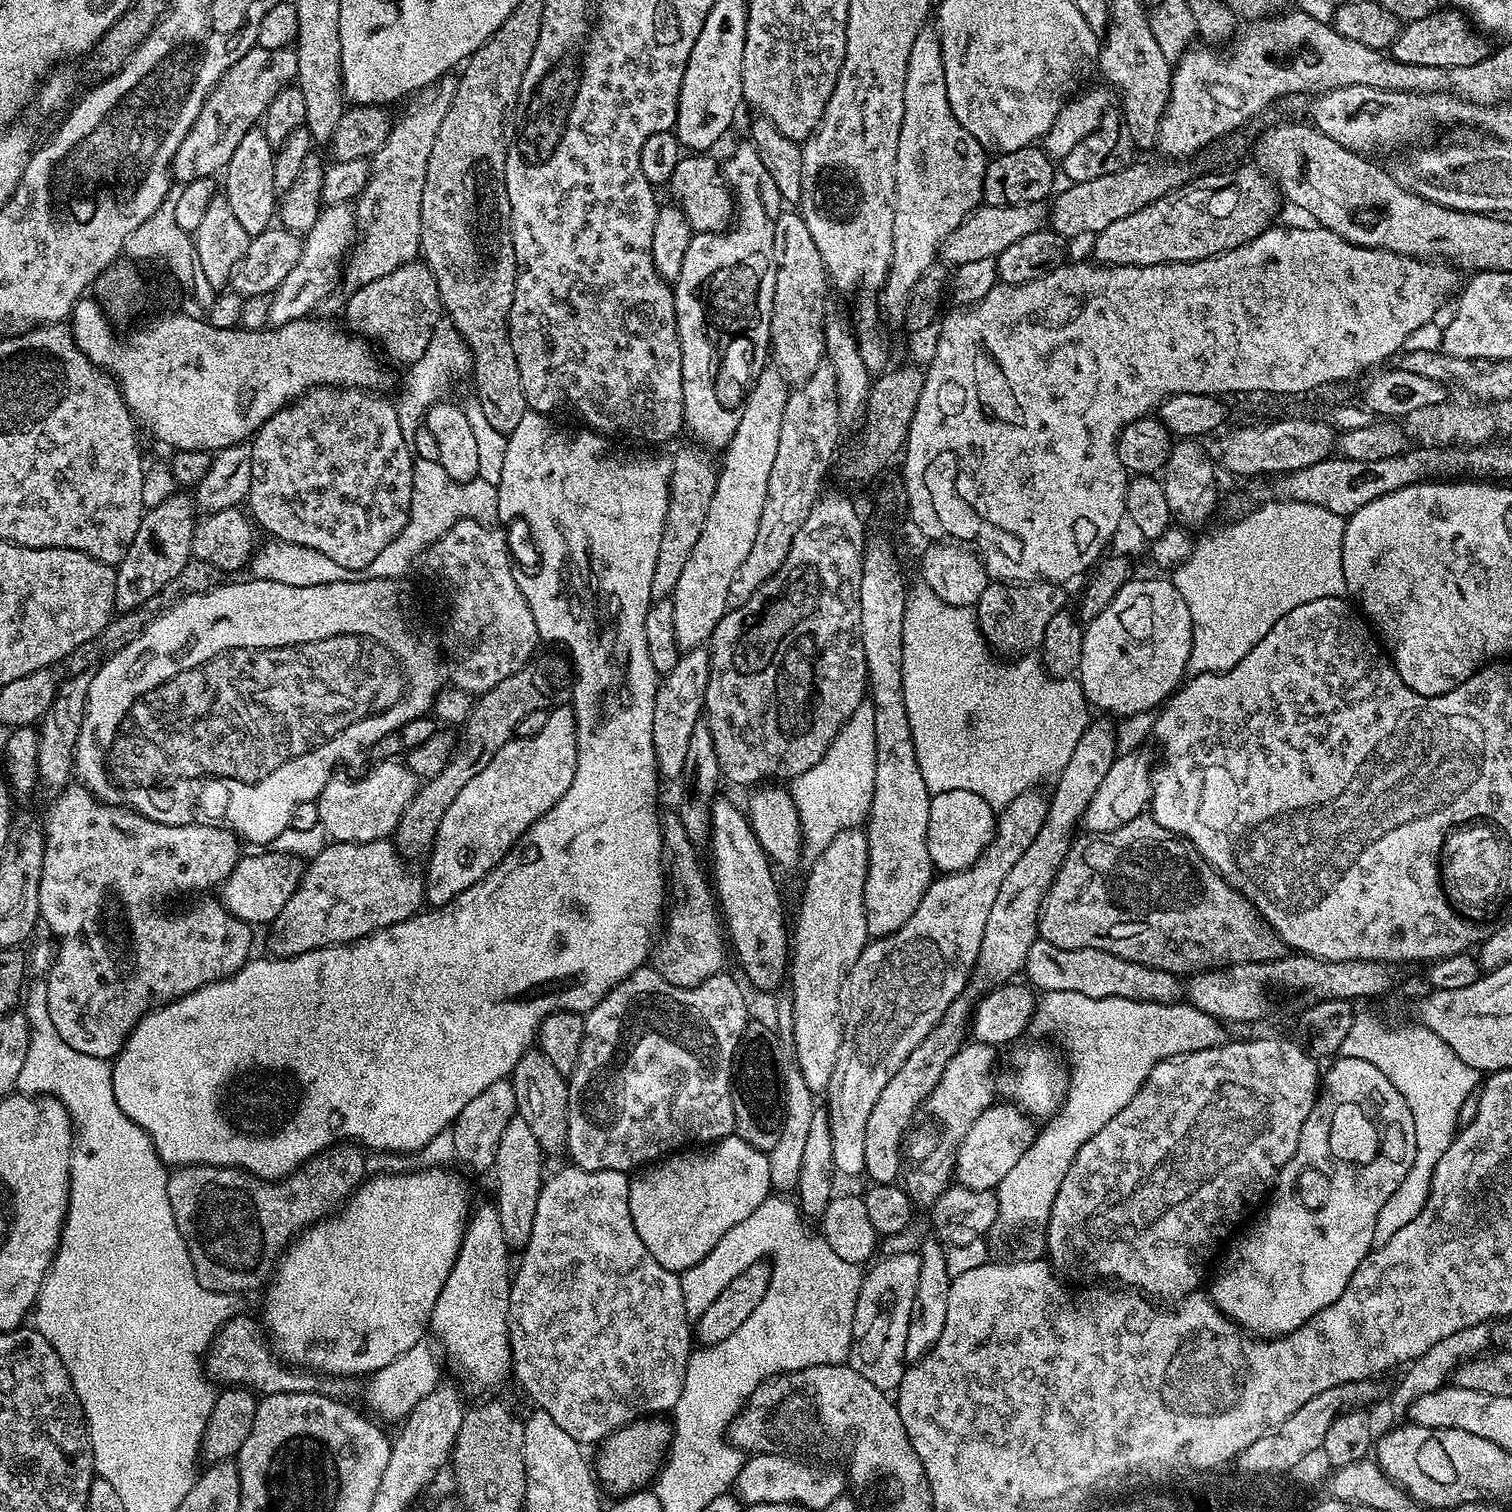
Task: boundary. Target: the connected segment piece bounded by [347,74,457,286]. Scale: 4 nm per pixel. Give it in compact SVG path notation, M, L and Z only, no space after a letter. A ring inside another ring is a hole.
M445 75L439 81L436 93L425 104L417 106L413 112L408 112L399 121L393 123L388 131L386 142L371 157L371 176L360 195L354 200L354 211L358 225L358 243L351 249L348 260L348 280L352 286L369 284L403 264L411 264L421 251L420 246L420 211L422 210L422 186L426 182L426 170L430 150L434 146L434 138L438 134L438 126L442 126L442 118L446 118L446 110L450 106L452 96L456 93L457 77Z

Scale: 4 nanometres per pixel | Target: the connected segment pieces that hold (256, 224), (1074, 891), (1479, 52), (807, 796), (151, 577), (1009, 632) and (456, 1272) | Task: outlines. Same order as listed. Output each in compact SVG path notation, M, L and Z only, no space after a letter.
M257 126L244 135L242 142L238 142L238 150L234 150L223 173L222 195L230 202L234 218L238 218L242 230L246 230L249 237L257 236L267 228L273 227L278 205L278 193L274 186L275 161L274 150L270 142L266 142L263 127Z
M1143 814L1126 822L1118 829L1093 835L1092 841L1085 848L1073 847L1064 864L1056 872L1056 878L1048 887L1048 893L1044 896L1044 905L1040 907L1040 923L1038 925L1039 939L1050 942L1062 950L1078 950L1079 948L1093 948L1094 950L1106 950L1115 956L1121 956L1127 960L1133 960L1139 964L1145 964L1158 970L1174 972L1184 978L1189 974L1207 972L1227 968L1233 964L1266 964L1289 955L1290 949L1284 939L1271 928L1268 921L1260 915L1258 908L1239 888L1225 880L1197 850L1191 842L1175 832L1166 830L1152 817L1151 814Z
M1453 8L1439 9L1424 19L1409 21L1390 47L1390 54L1398 62L1408 63L1413 68L1424 66L1431 70L1455 70L1476 65L1490 54L1490 47L1484 42L1476 42L1469 25L1471 23L1463 11Z
M864 702L840 727L840 733L832 739L824 757L813 768L791 781L790 791L800 819L802 856L803 859L805 856L805 861L818 859L839 832L857 827L867 817L872 809L875 773L874 710L871 703Z
M175 492L170 498L145 511L138 534L134 534L130 550L126 550L126 558L122 558L122 562L116 568L117 613L138 609L147 599L158 594L172 578L182 573L182 568L193 555L192 534L195 523L195 503L184 492Z
M1051 580L1007 583L990 582L986 585L974 605L976 621L980 623L980 632L984 639L997 653L1028 654L1039 649L1050 618L1065 611L1067 604L1064 603L1067 602L1068 596L1060 589L1063 587L1059 583Z
M495 1207L480 1208L471 1213L468 1227L464 1230L464 1237L460 1243L460 1253L454 1262L454 1266L450 1270L450 1274L446 1278L446 1286L442 1286L442 1294L438 1294L438 1302L434 1302L434 1310L432 1311L432 1319L430 1321L430 1332L444 1339L444 1352L448 1355L448 1360L461 1372L464 1376L469 1376L474 1383L480 1388L496 1388L503 1382L504 1376L508 1376L514 1372L514 1357L512 1355L512 1342L508 1338L508 1311L510 1310L510 1290L512 1289L512 1276L510 1268L508 1272L508 1256L510 1249L506 1246L504 1235L502 1234L502 1222L500 1215L496 1213Z

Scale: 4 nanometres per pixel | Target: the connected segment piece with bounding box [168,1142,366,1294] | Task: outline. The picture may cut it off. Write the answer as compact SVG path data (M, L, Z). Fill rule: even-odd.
M337 1142L300 1165L292 1175L275 1182L261 1180L259 1176L253 1176L242 1168L221 1168L214 1164L186 1164L177 1167L168 1178L170 1210L174 1214L178 1234L182 1234L186 1242L190 1267L196 1271L198 1282L211 1292L229 1294L263 1289L284 1249L316 1221L335 1213L338 1206L343 1205L364 1183L366 1173L363 1154L365 1155L355 1143Z

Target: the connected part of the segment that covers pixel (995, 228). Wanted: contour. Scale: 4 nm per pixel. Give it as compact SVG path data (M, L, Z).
M1043 203L1023 204L1022 206L983 206L971 212L967 219L944 239L938 253L945 265L955 266L974 262L981 258L995 258L1006 246L1018 242L1018 238L1026 238L1026 234L1041 231L1046 224L1046 208Z

